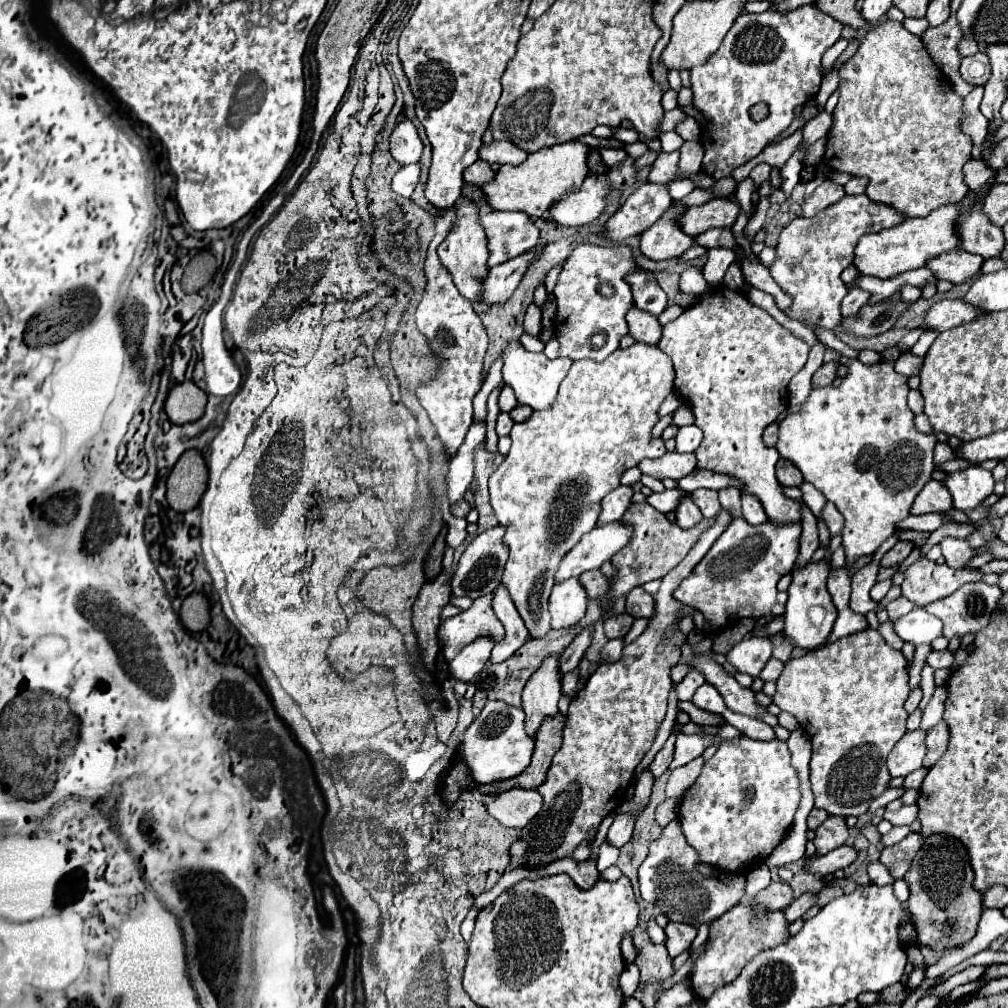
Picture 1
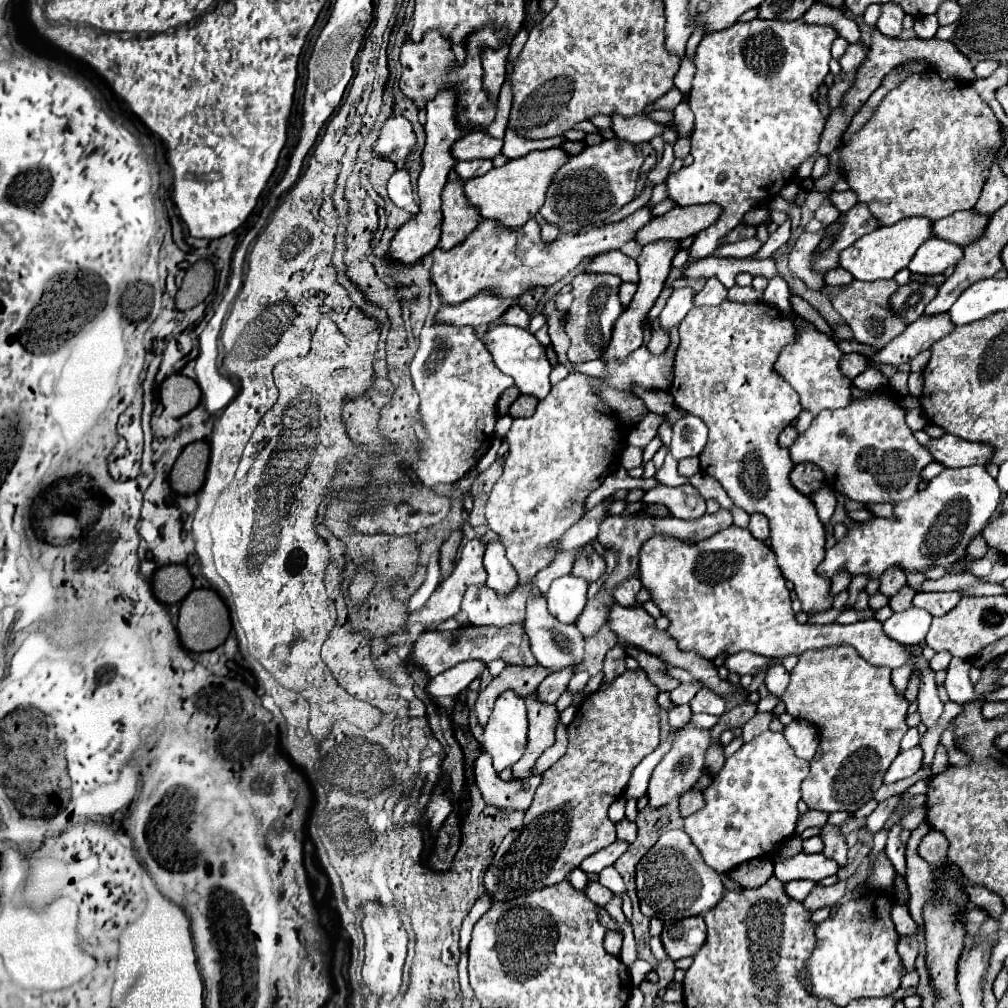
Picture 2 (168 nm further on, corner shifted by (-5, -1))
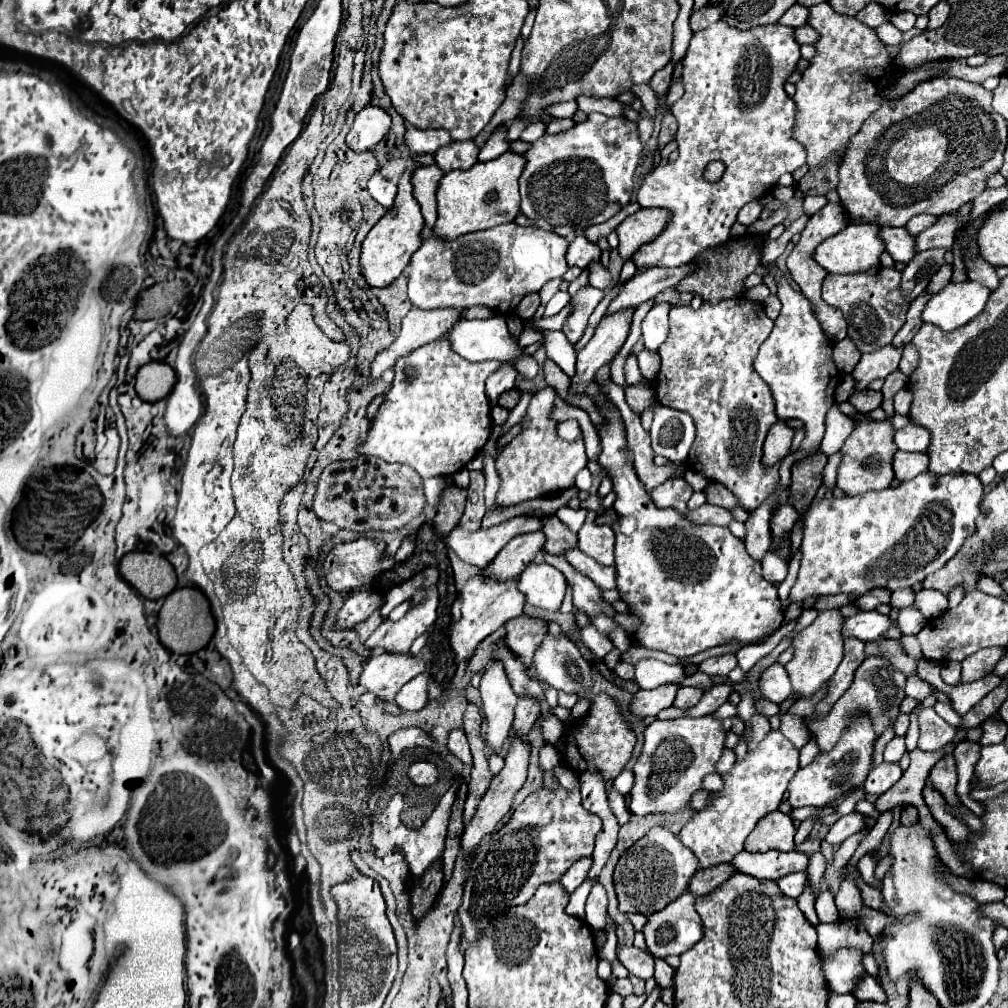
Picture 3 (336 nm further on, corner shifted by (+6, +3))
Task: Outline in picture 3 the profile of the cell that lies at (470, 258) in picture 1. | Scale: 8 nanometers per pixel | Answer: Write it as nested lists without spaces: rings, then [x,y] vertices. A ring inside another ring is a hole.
[[[436,164],[416,166],[412,172],[412,188],[414,188],[412,192],[430,228],[436,222],[436,188],[438,188],[438,180],[442,178],[442,174],[444,172]]]

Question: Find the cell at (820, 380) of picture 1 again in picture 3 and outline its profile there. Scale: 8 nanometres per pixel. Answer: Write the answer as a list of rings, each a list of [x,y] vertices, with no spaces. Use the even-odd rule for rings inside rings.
[[[850,338],[838,340],[838,342],[834,344],[834,354],[832,354],[832,358],[834,358],[834,362],[836,362],[836,366],[838,366],[840,372],[850,374],[850,372],[856,368],[860,356],[862,356],[860,350],[854,346],[854,342],[852,342]]]

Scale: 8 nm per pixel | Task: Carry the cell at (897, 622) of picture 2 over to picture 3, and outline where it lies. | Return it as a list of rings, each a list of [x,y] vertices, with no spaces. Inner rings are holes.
[[[876,610],[858,612],[854,616],[844,618],[840,634],[842,634],[842,638],[852,636],[852,638],[858,638],[862,642],[868,642],[868,640],[878,640],[882,636],[882,632],[888,630],[890,626],[892,626],[890,618],[876,612]]]

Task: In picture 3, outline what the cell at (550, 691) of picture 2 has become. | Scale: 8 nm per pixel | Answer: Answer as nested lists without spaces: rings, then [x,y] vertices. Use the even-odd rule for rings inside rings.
[[[520,698],[516,706],[516,718],[512,722],[512,734],[520,738],[526,736],[534,726],[534,722],[538,720],[538,716],[540,716],[540,704],[532,698]]]

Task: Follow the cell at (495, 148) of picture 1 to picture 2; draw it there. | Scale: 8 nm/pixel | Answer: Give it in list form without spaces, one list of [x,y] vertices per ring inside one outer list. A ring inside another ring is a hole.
[[[471,132],[469,136],[463,136],[453,146],[453,156],[457,160],[493,160],[503,150],[503,140],[491,138],[487,132]]]

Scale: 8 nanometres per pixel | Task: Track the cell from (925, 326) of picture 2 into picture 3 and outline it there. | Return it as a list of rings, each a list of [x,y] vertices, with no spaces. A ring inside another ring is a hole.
[[[886,346],[880,348],[872,354],[862,354],[860,362],[856,364],[852,376],[856,382],[854,392],[862,392],[868,388],[868,384],[876,378],[886,378],[888,374],[892,374],[898,368],[900,356],[902,356],[904,348],[894,348],[894,346]]]

